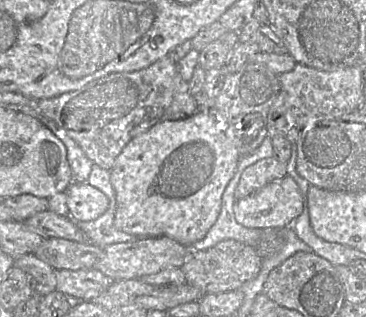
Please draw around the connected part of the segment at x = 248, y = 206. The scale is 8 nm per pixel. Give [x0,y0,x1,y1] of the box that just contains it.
[234,176,303,229]

